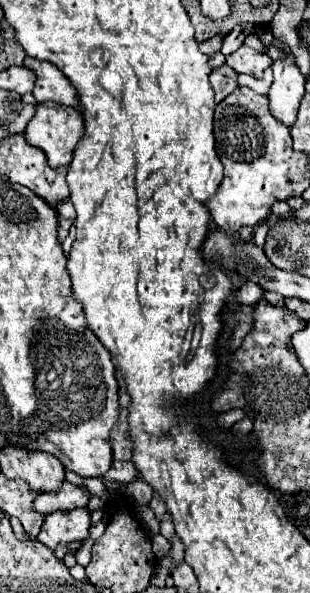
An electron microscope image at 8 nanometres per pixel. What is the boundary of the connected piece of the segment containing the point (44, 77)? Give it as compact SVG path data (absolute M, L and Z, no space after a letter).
M26 58L24 66L34 70L38 80L36 86L32 90L34 98L40 102L56 102L62 106L70 106L70 108L78 108L78 92L76 88L64 78L64 74L54 68L54 64L44 62L44 60L36 60L36 58Z

